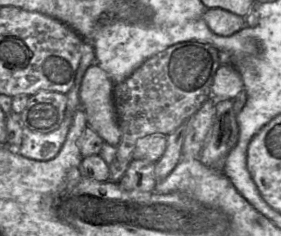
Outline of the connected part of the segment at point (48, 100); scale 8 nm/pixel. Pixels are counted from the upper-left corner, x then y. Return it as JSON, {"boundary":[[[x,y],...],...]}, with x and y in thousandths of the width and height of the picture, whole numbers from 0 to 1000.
{"boundary":[[[142,381],[103,407],[103,428],[71,483],[71,517],[125,559],[196,555],[228,508],[238,432],[238,398]]]}

